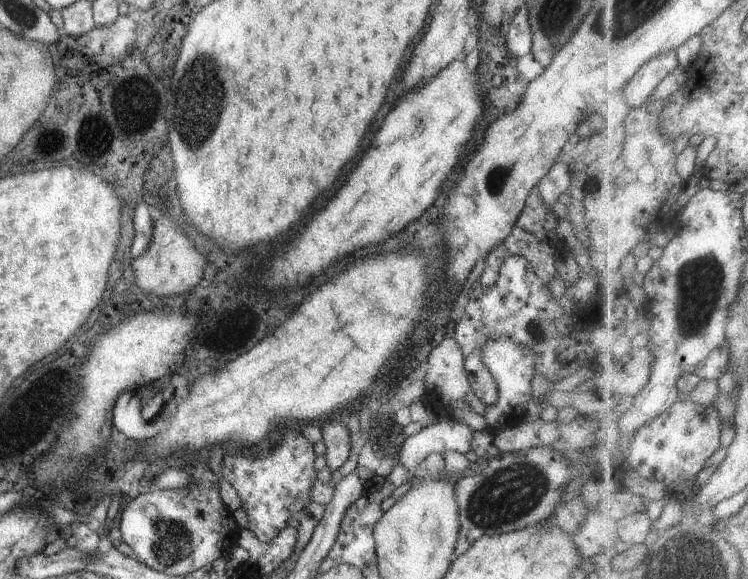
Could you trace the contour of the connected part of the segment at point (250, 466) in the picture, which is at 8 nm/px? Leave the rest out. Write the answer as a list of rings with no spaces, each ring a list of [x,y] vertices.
[[[297,431],[287,432],[282,442],[271,452],[242,449],[240,452],[226,453],[215,464],[217,473],[220,472],[220,476],[234,486],[240,497],[241,507],[246,511],[247,528],[261,543],[269,543],[287,527],[291,516],[298,516],[298,512],[311,501],[311,488],[317,479],[317,471],[314,469],[314,460],[317,457],[314,444]]]

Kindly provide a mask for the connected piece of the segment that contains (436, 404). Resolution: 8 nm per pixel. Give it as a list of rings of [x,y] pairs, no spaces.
[[[446,338],[434,347],[429,354],[428,358],[428,372],[426,372],[426,392],[423,394],[422,401],[424,405],[431,408],[438,417],[443,415],[444,417],[454,419],[452,414],[452,403],[455,400],[463,400],[470,404],[470,406],[478,412],[483,414],[487,409],[485,405],[472,390],[470,383],[468,382],[468,373],[465,369],[465,358],[460,348],[460,345],[454,340],[454,338]]]

